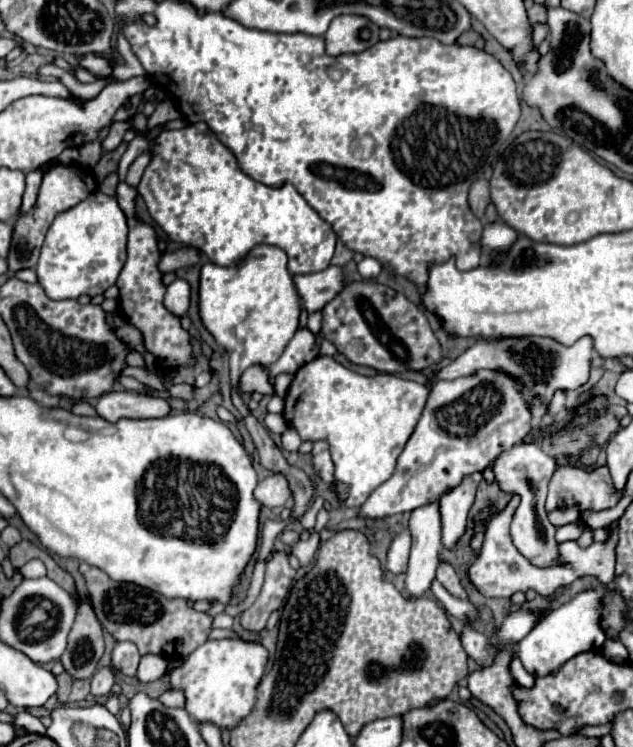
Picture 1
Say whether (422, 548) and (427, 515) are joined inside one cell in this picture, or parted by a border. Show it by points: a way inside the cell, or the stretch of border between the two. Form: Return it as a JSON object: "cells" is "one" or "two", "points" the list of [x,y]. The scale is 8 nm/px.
{"cells":"one","points":[[424,532]]}

